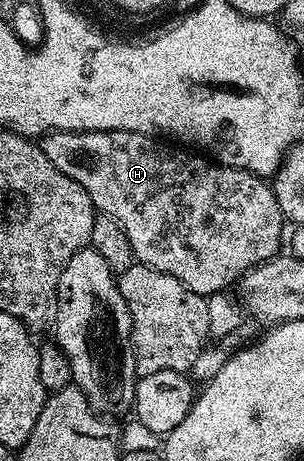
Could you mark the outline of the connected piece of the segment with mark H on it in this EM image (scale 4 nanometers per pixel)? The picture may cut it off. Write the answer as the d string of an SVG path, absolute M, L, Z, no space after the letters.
M122 130L113 132L49 132L39 141L39 146L46 154L46 158L50 158L50 162L54 162L54 166L58 166L58 170L62 170L62 174L66 174L66 178L78 182L78 186L82 186L82 190L86 190L86 194L90 194L92 205L96 207L97 213L114 218L124 227L126 238L130 238L130 246L139 263L178 278L178 282L182 282L200 296L207 298L231 289L231 284L233 287L251 268L256 268L259 264L264 264L281 255L280 243L283 240L285 243L286 240L286 232L284 236L286 221L278 206L278 198L273 194L271 183L267 179L255 176L253 172L247 172L245 168L231 168L225 164L215 163L195 151L173 146L146 132L123 132Z

